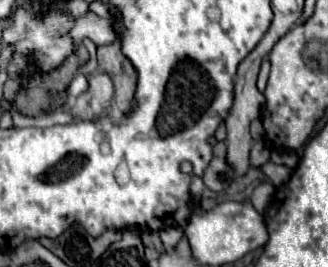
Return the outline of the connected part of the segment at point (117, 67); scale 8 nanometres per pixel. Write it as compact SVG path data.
M118 40L114 44L98 48L98 66L114 82L116 108L120 112L130 112L136 92L136 68L132 68L130 60L122 54Z

